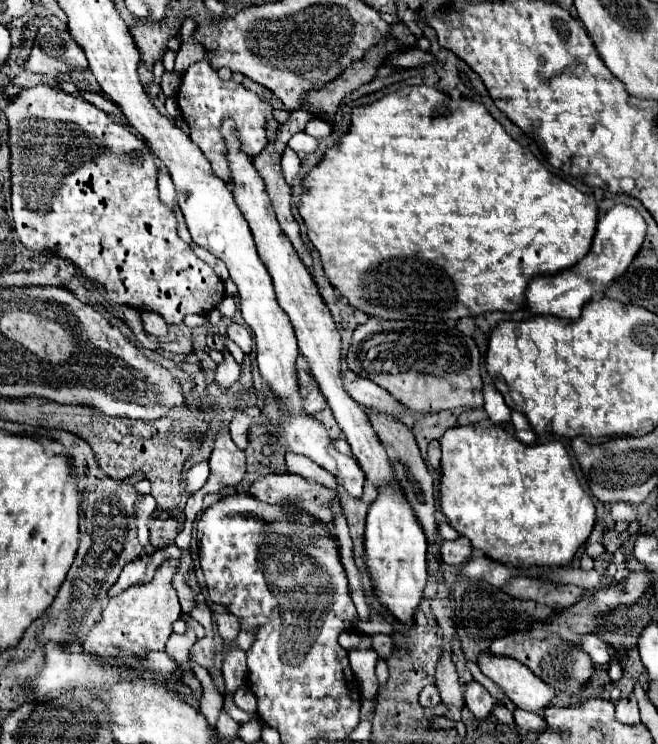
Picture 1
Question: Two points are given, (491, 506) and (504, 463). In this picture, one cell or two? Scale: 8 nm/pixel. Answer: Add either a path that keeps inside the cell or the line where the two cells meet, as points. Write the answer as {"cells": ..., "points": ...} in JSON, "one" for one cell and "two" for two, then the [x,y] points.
{"cells":"one","points":[[500,512],[518,489],[513,470]]}

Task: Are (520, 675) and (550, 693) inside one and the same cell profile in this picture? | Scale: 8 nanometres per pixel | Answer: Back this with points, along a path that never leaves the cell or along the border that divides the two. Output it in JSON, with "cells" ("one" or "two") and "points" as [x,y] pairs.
{"cells":"one","points":[[533,691]]}

